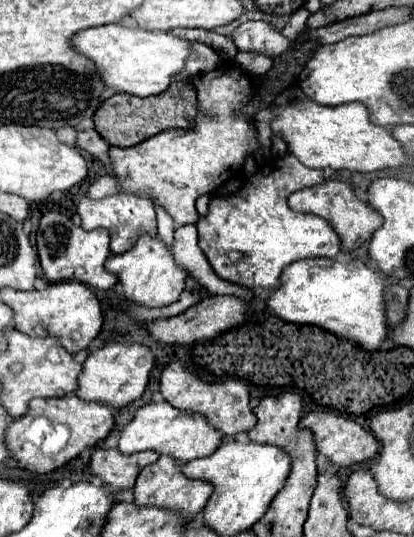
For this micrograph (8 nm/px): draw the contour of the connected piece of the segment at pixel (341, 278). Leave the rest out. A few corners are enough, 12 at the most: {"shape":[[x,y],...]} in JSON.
{"shape":[[297,260],[265,306],[371,352],[385,280],[361,260]]}

